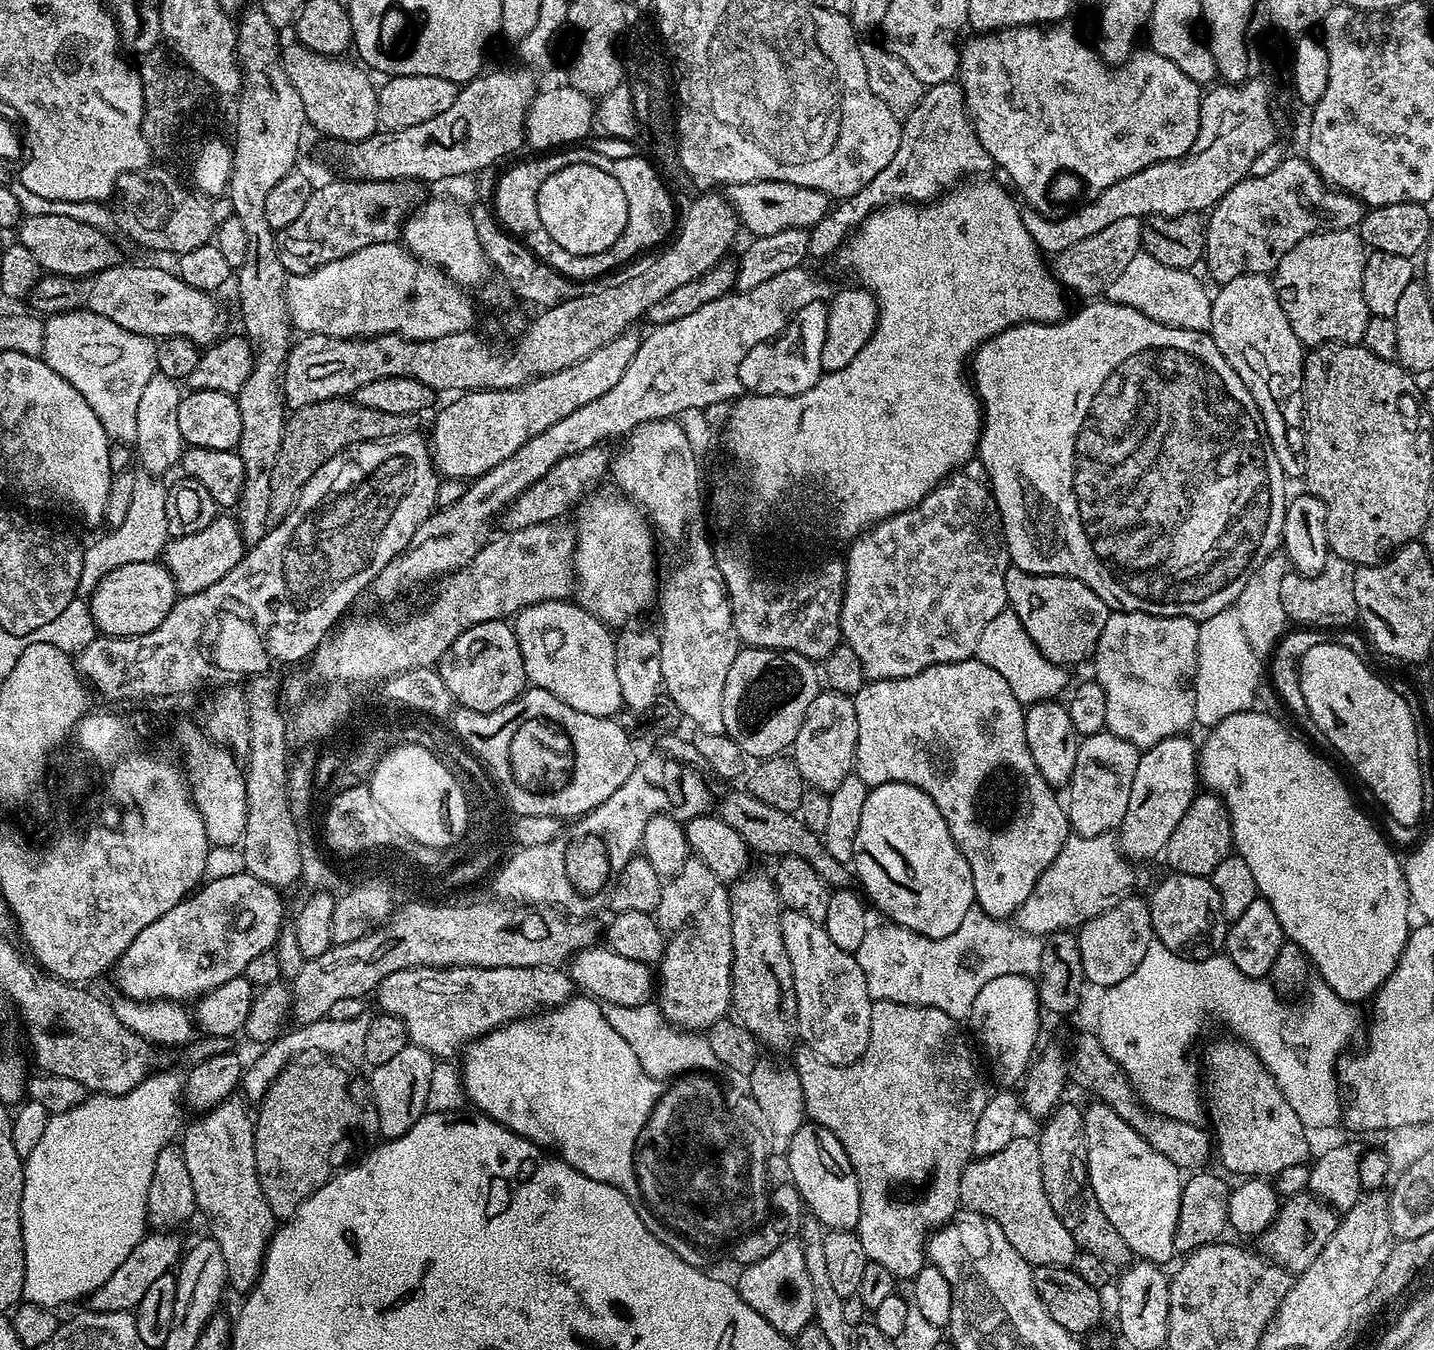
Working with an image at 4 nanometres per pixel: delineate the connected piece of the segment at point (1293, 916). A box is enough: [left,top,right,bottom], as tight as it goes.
[1198,712,1410,1002]

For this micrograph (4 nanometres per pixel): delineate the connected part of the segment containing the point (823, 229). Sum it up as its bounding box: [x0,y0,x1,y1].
[807,82,994,260]

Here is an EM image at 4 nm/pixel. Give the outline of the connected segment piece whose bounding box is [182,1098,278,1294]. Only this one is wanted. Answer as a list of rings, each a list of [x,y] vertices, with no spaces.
[[[229,1098],[213,1108],[207,1109],[192,1125],[182,1132],[182,1147],[186,1166],[190,1173],[190,1182],[194,1186],[194,1198],[199,1215],[208,1219],[210,1239],[218,1242],[222,1250],[222,1259],[226,1262],[228,1288],[231,1291],[247,1294],[260,1281],[260,1271],[264,1265],[264,1255],[272,1240],[272,1233],[278,1227],[276,1215],[270,1210],[258,1182],[256,1155],[254,1154],[254,1120],[248,1116],[249,1105],[240,1098]]]

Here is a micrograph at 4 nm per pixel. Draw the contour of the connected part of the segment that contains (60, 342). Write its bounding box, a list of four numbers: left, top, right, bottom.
[43,310,157,442]

